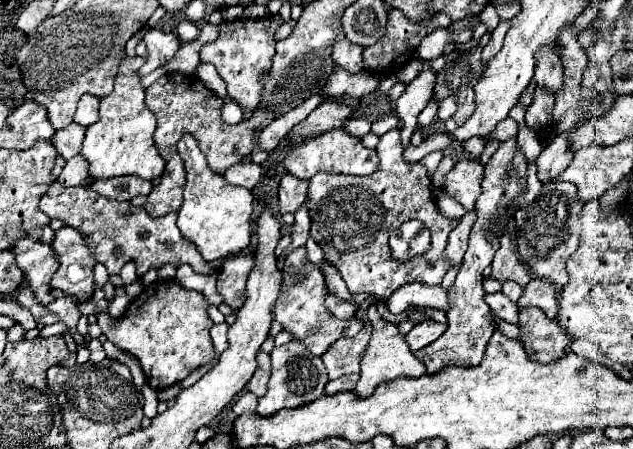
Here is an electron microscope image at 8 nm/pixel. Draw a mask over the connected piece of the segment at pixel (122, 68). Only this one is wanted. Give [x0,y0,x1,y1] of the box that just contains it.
[81,56,163,180]

